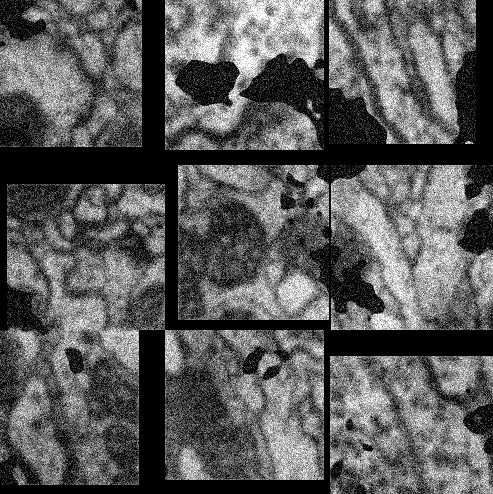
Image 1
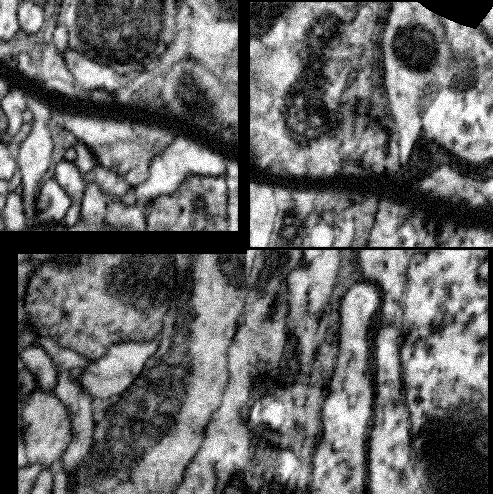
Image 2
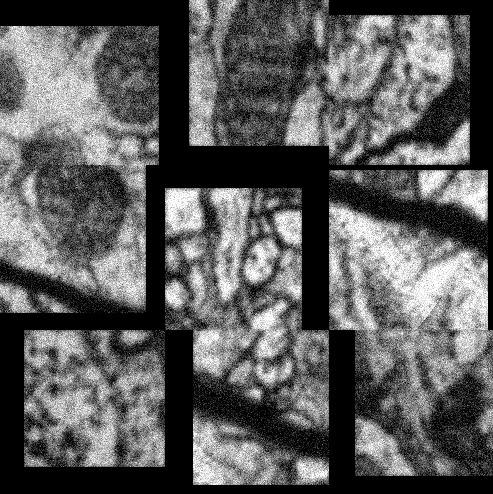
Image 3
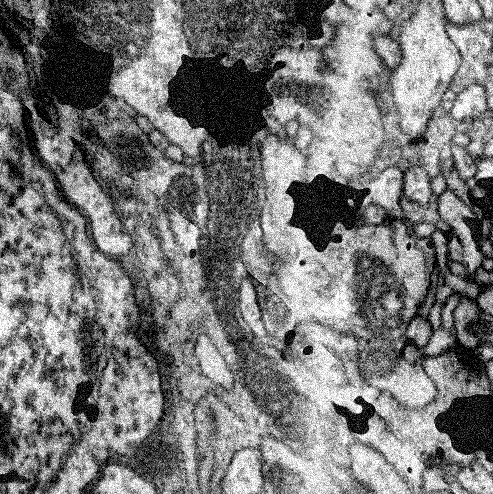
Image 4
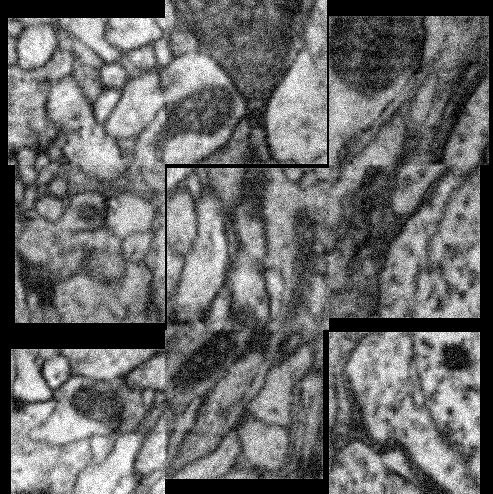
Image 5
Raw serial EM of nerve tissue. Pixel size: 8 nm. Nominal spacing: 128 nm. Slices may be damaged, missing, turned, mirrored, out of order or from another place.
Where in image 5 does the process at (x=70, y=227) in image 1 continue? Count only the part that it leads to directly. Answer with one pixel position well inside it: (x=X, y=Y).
(x=190, y=114)

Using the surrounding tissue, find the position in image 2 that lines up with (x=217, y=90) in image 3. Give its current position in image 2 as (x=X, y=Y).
(x=198, y=415)

